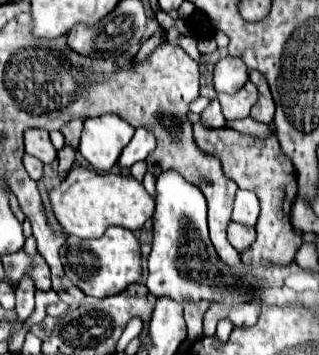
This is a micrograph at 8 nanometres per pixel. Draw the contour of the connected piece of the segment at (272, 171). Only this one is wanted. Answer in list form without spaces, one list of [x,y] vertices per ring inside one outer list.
[[[194,125],[194,139],[202,147],[202,151],[218,157],[222,161],[224,173],[240,187],[250,189],[260,199],[260,217],[256,223],[256,241],[240,253],[244,263],[258,263],[260,259],[270,263],[290,263],[294,261],[296,249],[302,245],[300,233],[294,231],[290,223],[290,209],[298,195],[296,173],[290,159],[282,153],[276,135],[272,133],[266,139],[258,139],[252,135],[238,133],[230,127],[222,129],[204,129],[202,125]]]

